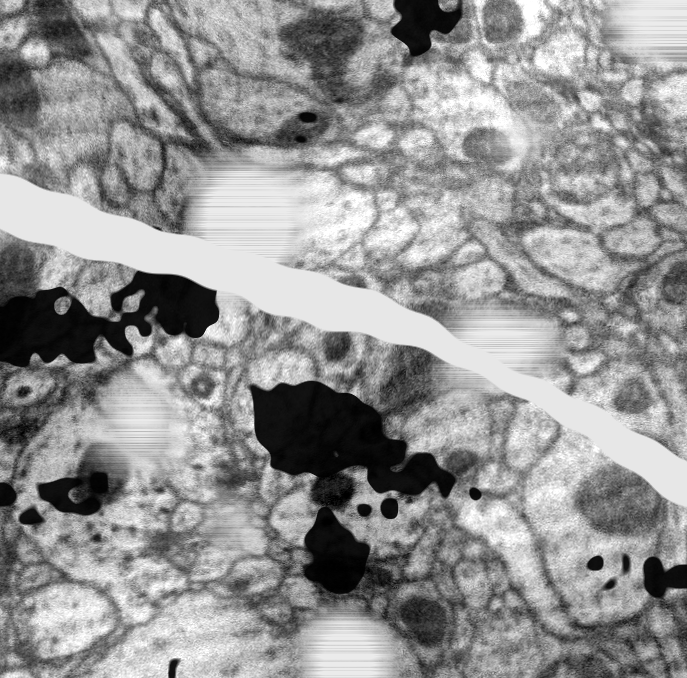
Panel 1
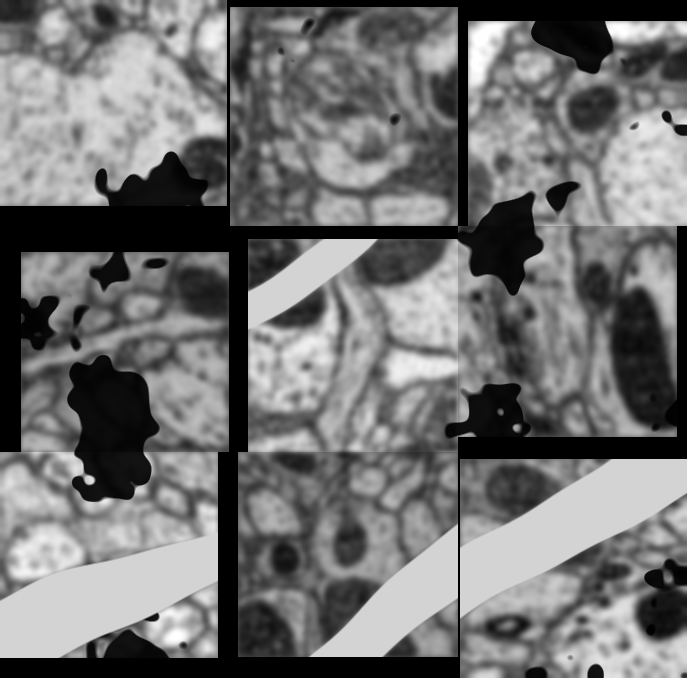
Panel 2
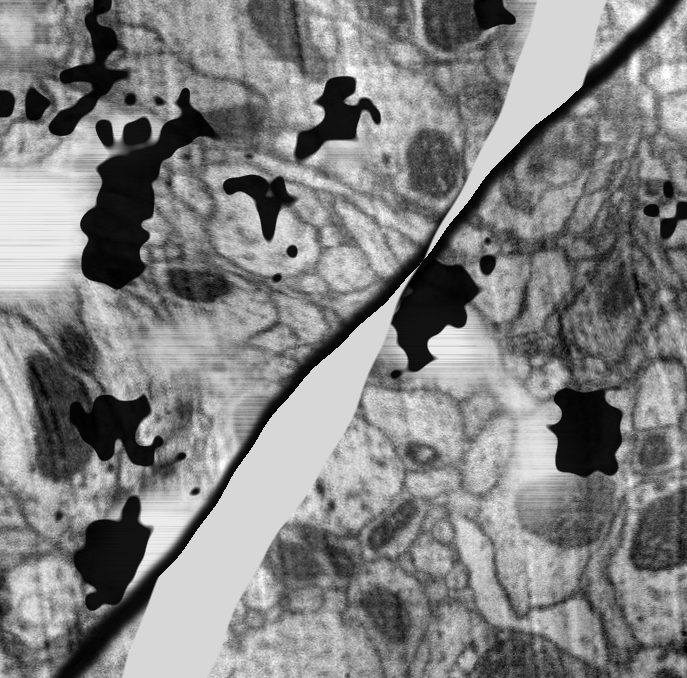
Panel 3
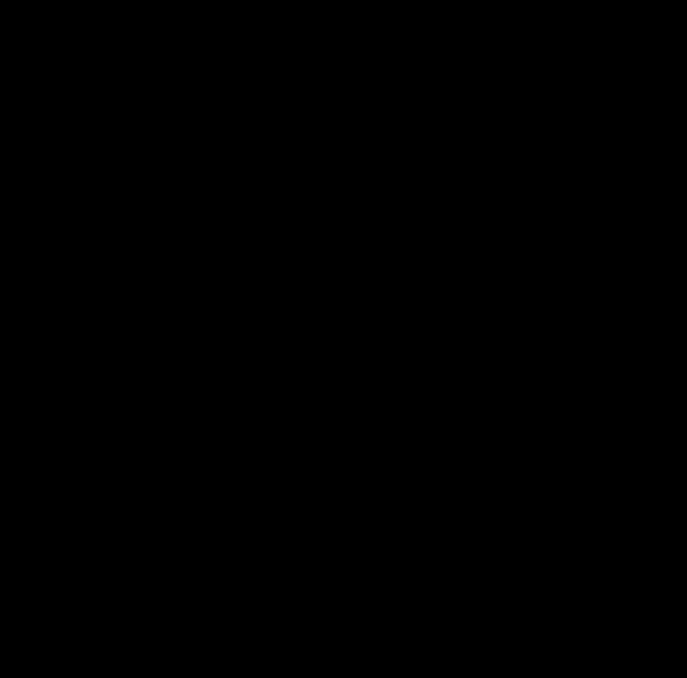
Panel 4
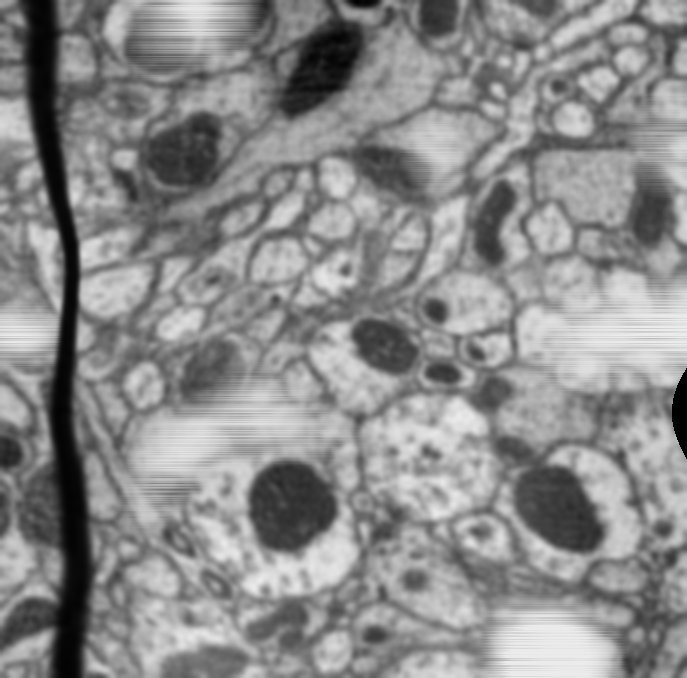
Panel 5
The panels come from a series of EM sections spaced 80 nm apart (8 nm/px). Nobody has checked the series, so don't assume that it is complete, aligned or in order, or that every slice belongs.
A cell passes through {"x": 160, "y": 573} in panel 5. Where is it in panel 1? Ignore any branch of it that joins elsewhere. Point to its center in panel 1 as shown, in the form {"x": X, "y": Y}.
{"x": 469, "y": 577}

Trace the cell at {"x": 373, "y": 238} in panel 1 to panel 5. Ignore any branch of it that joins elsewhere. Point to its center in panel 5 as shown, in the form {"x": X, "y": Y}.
{"x": 283, "y": 260}

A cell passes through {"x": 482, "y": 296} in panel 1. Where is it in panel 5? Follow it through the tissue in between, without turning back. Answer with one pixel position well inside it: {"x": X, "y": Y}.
{"x": 179, "y": 323}

